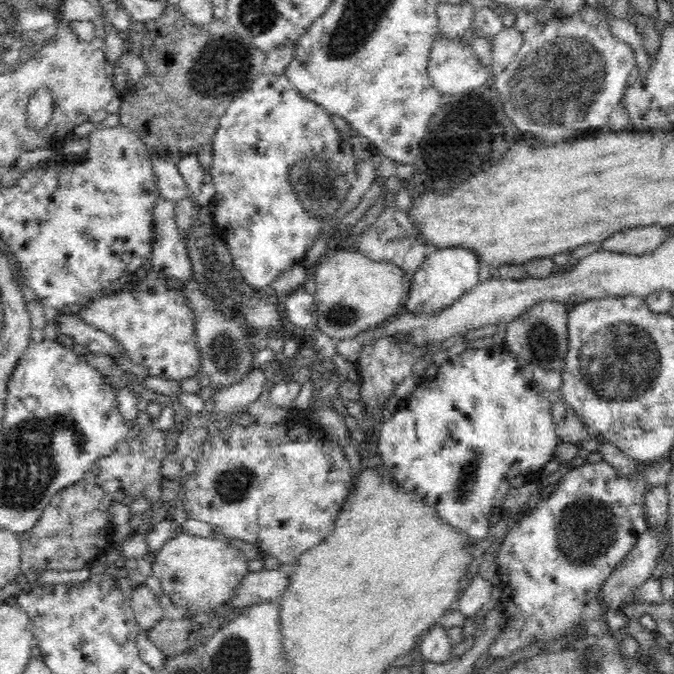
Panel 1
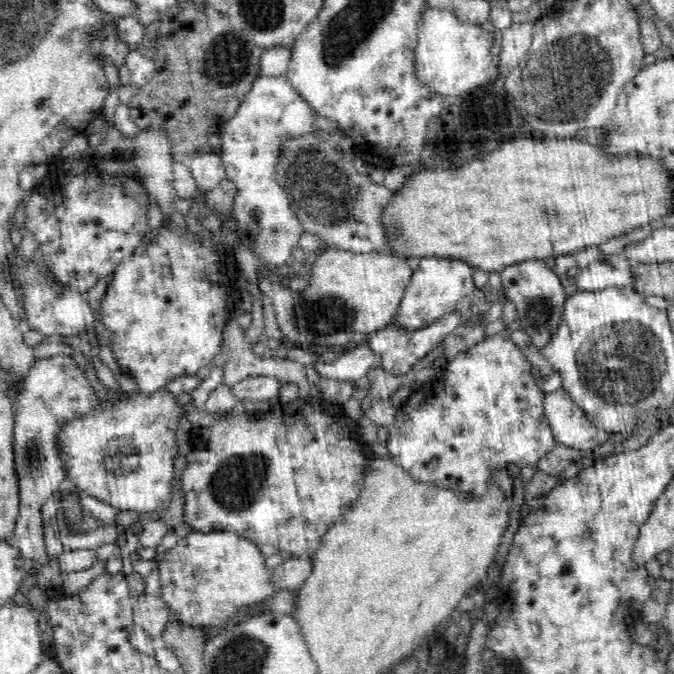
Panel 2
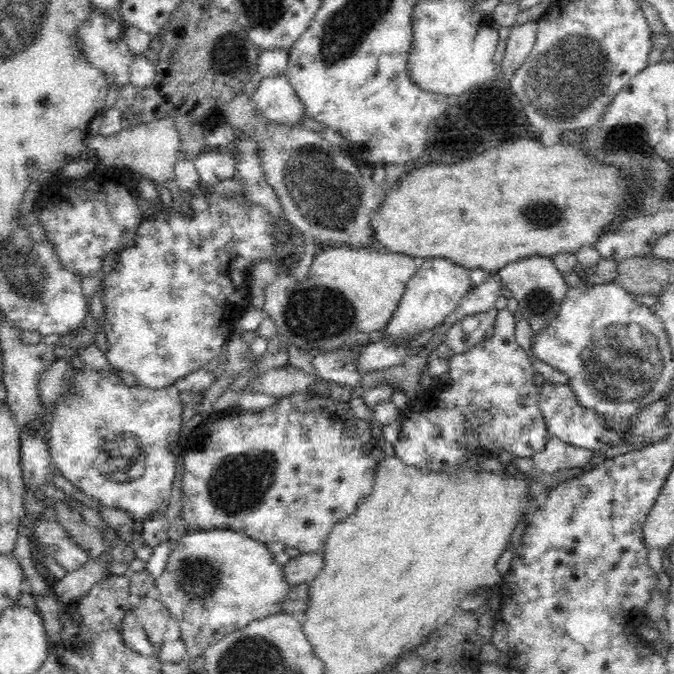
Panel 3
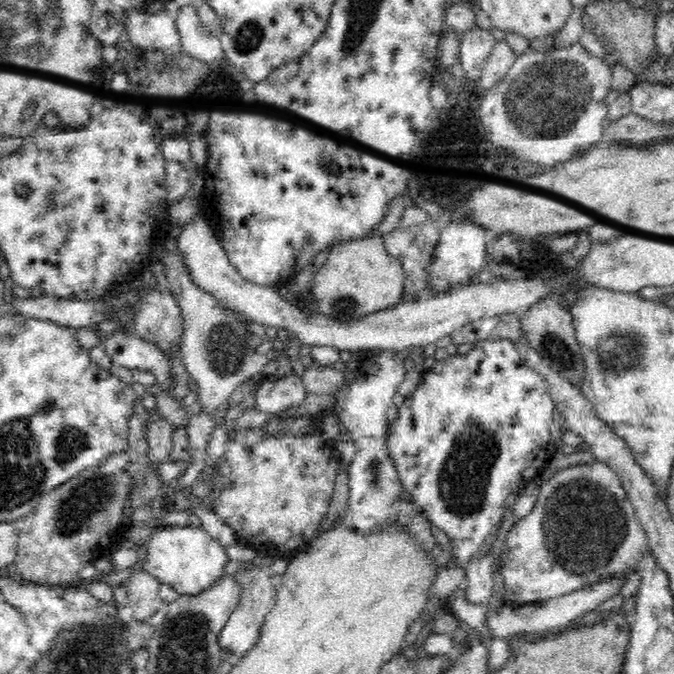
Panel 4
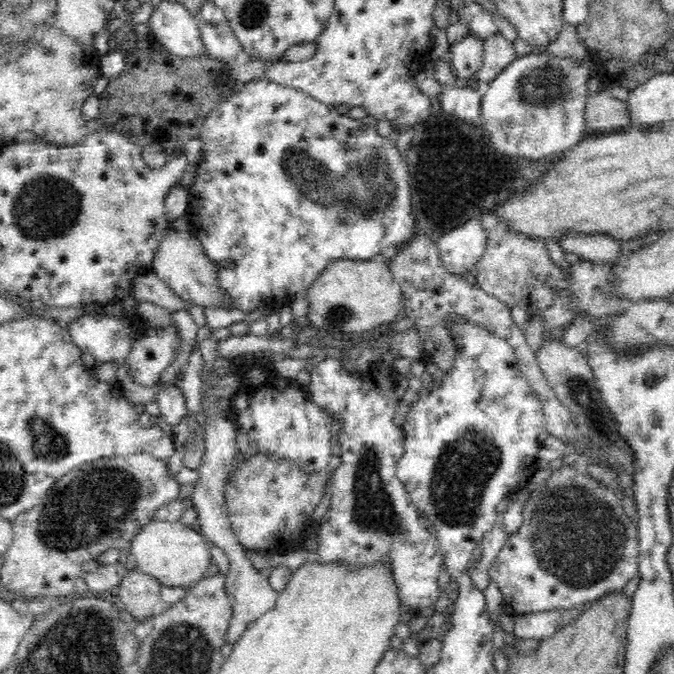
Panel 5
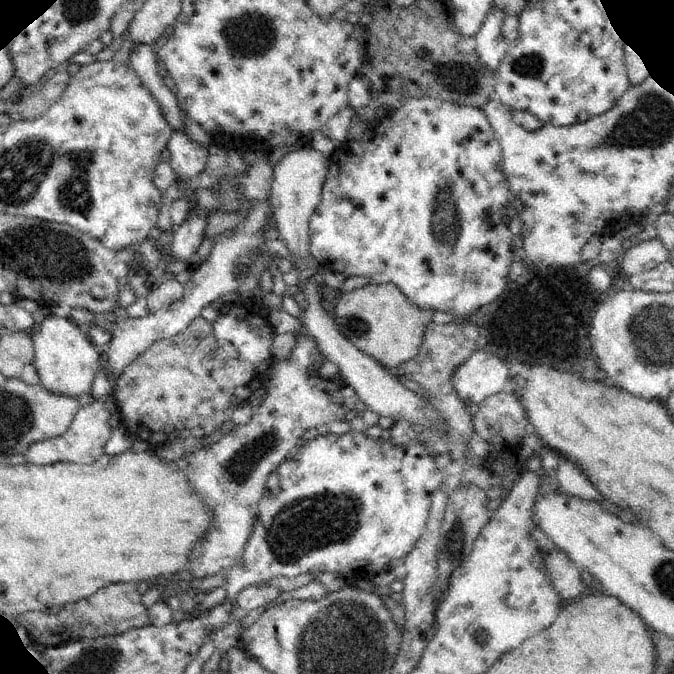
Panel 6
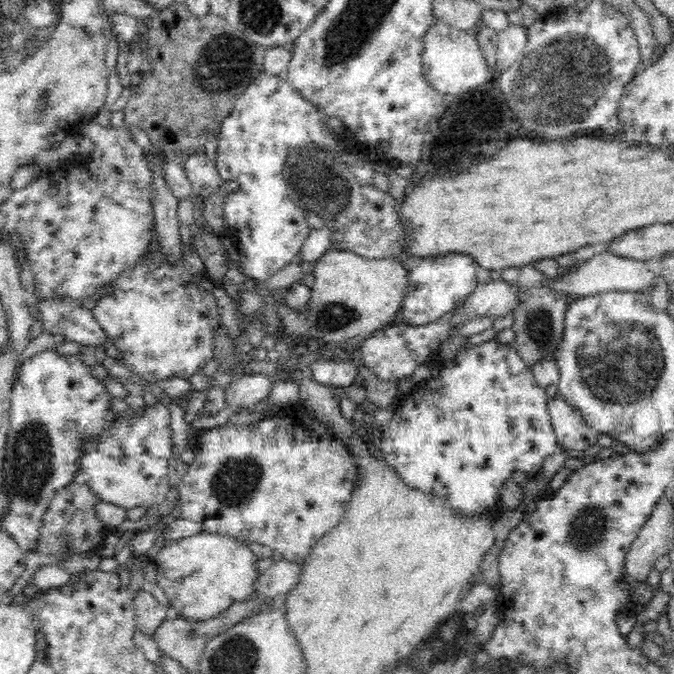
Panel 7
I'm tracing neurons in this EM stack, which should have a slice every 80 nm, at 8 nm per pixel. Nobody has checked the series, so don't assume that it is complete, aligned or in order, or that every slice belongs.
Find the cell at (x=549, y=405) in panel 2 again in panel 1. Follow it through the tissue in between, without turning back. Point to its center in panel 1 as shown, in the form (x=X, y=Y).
(x=570, y=428)

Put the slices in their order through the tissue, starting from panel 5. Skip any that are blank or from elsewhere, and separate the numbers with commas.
5, 6, 4, 1, 7, 2, 3

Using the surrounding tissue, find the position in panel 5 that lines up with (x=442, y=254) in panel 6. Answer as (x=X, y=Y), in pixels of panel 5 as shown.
(x=341, y=203)

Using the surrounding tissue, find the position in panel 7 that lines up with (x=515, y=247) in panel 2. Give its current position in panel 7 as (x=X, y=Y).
(x=515, y=247)

